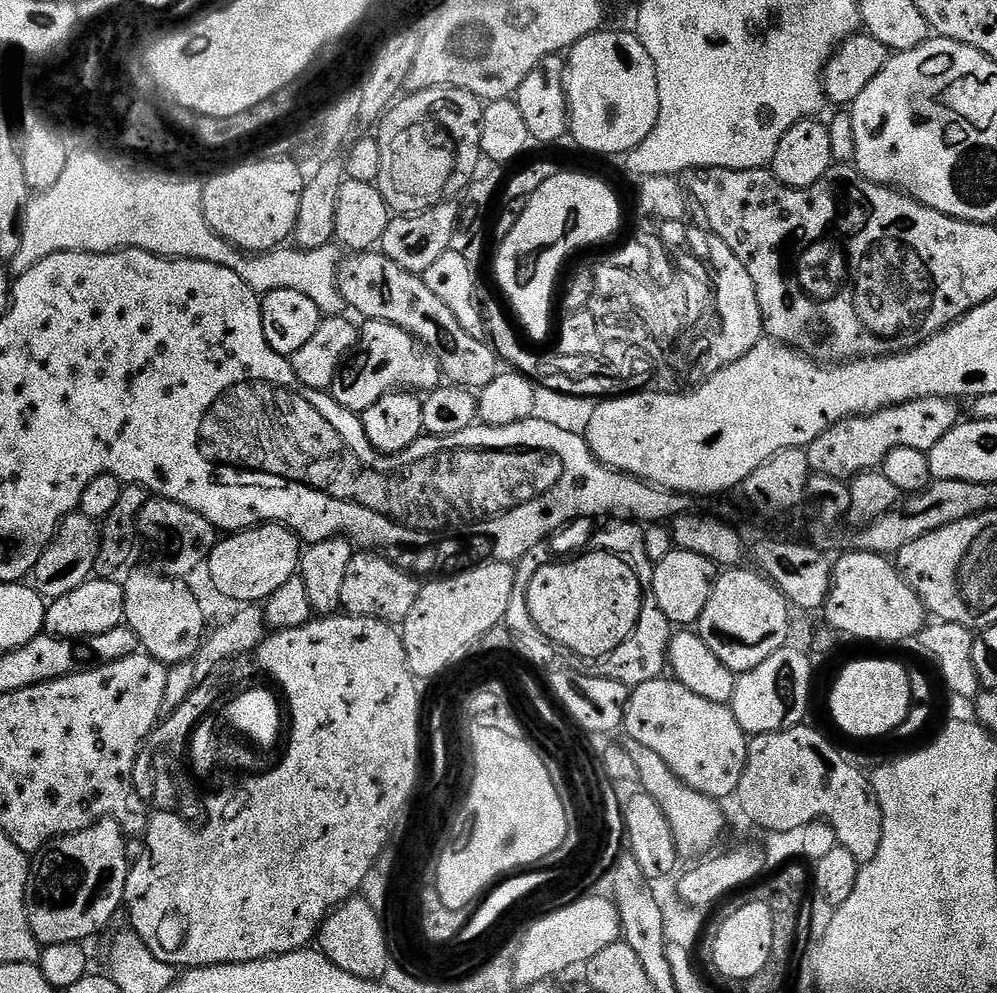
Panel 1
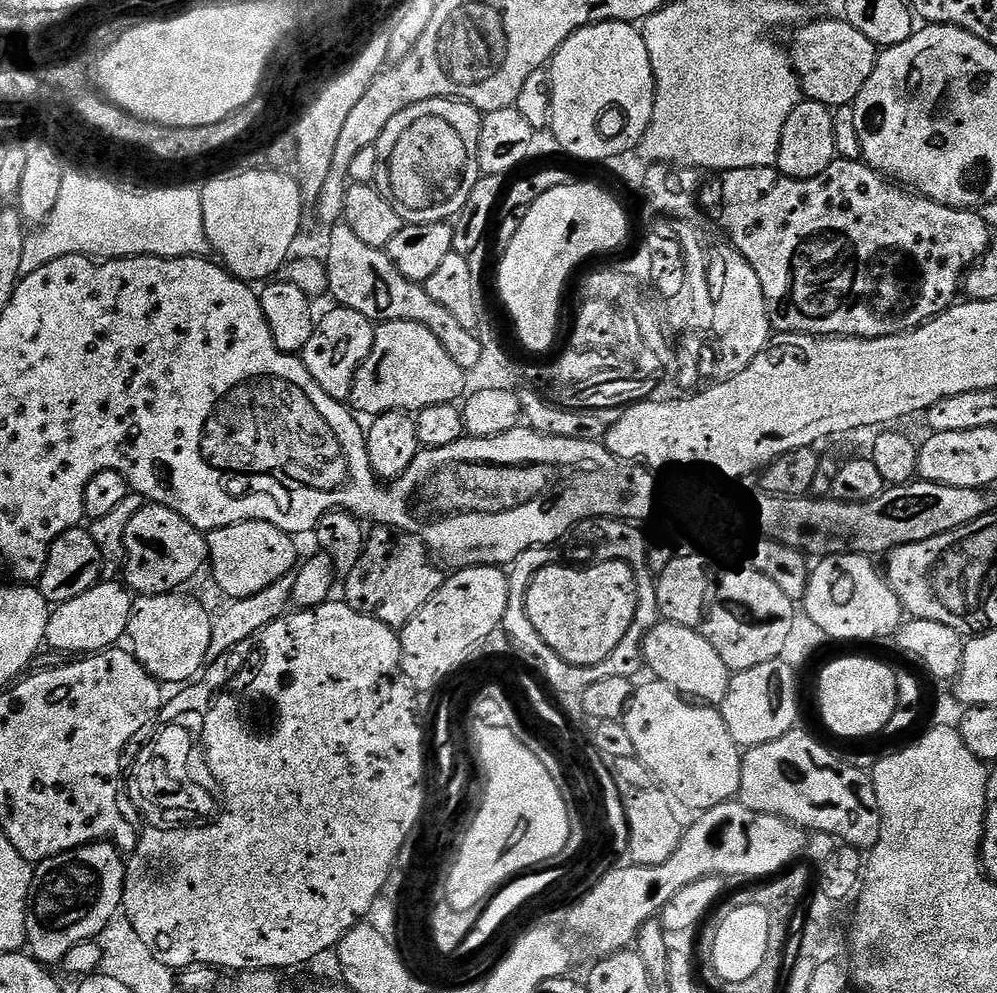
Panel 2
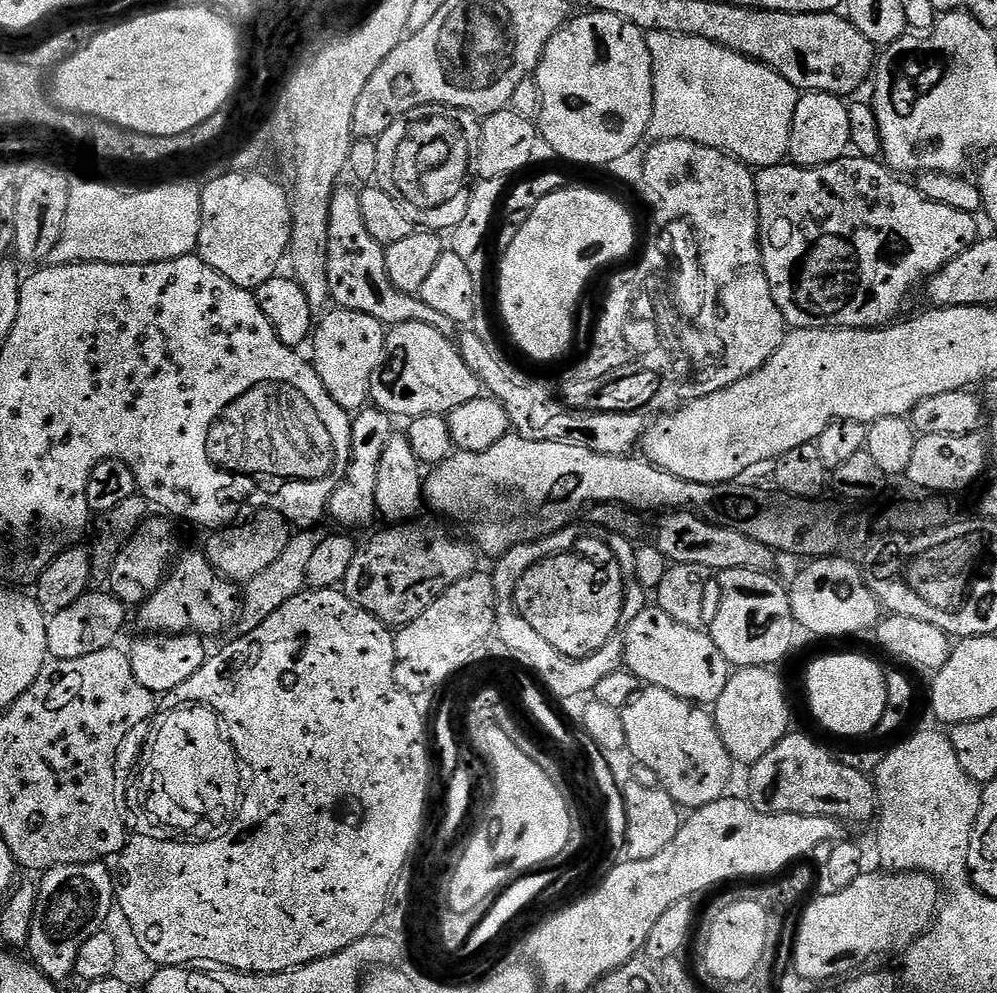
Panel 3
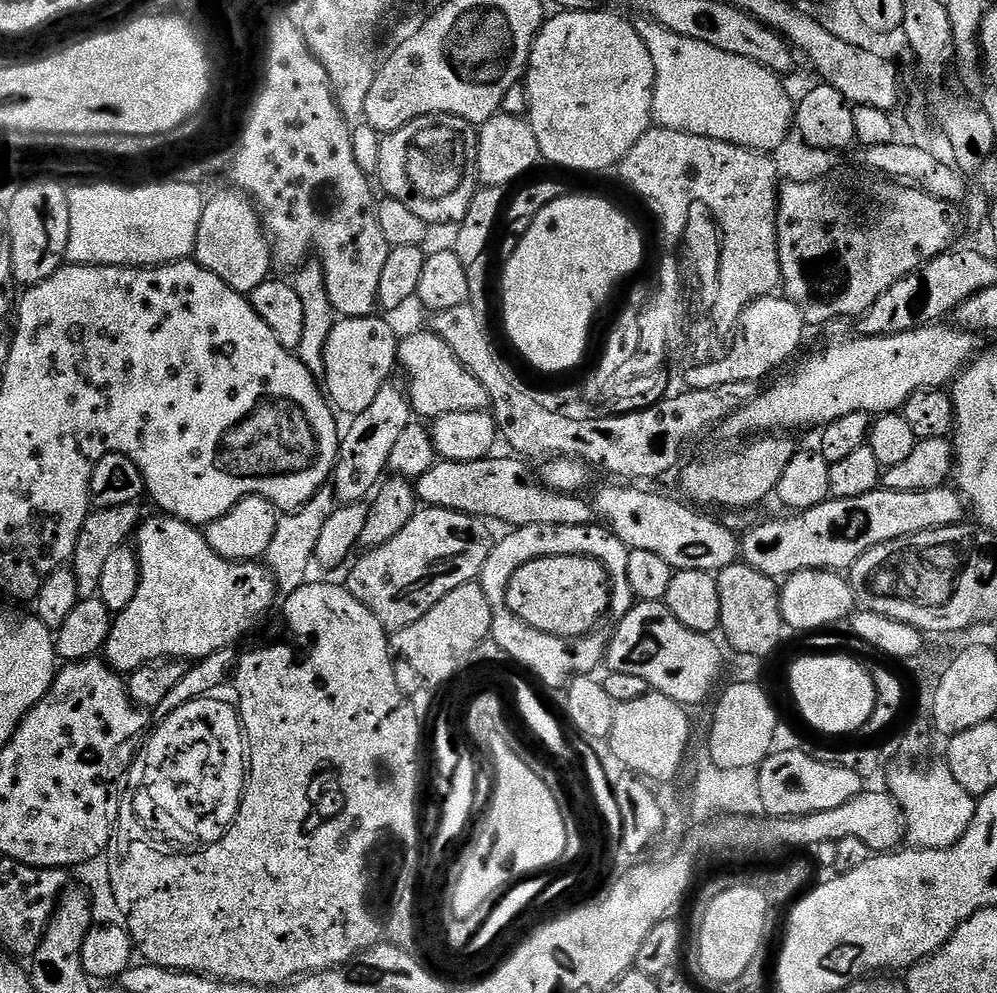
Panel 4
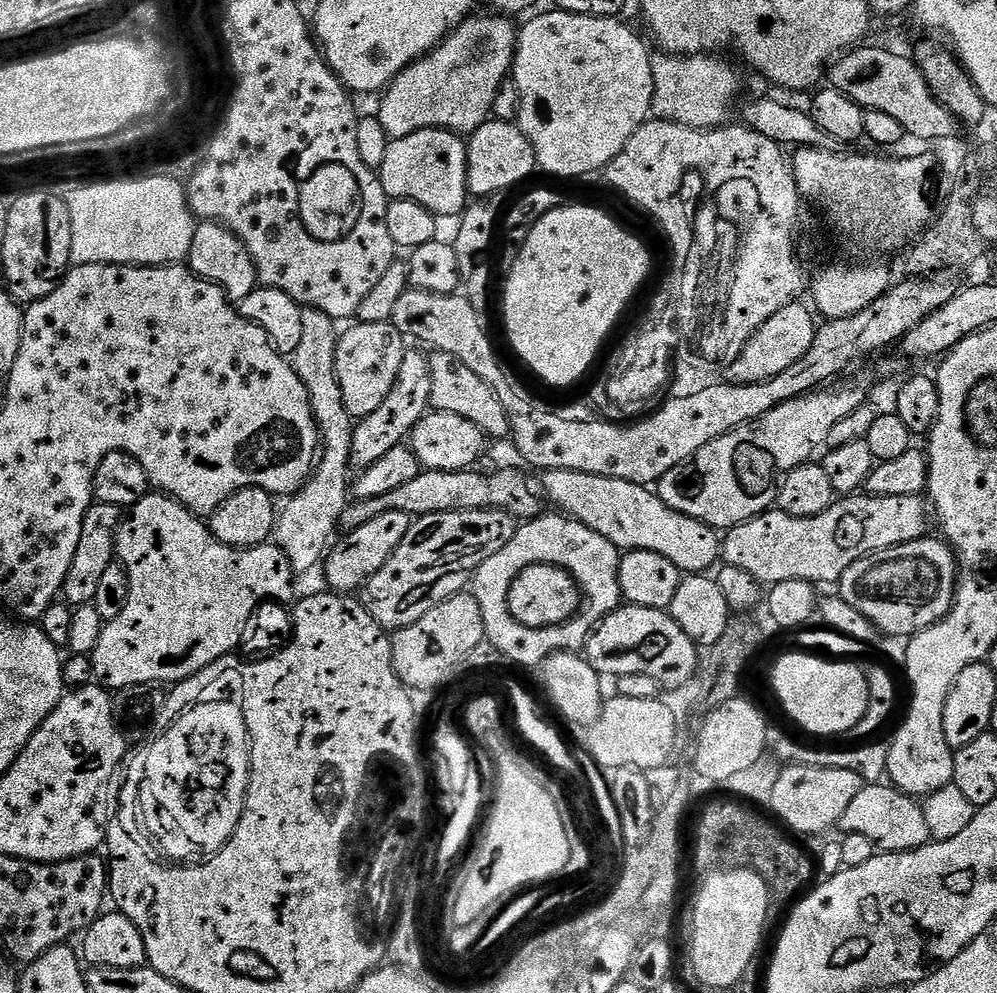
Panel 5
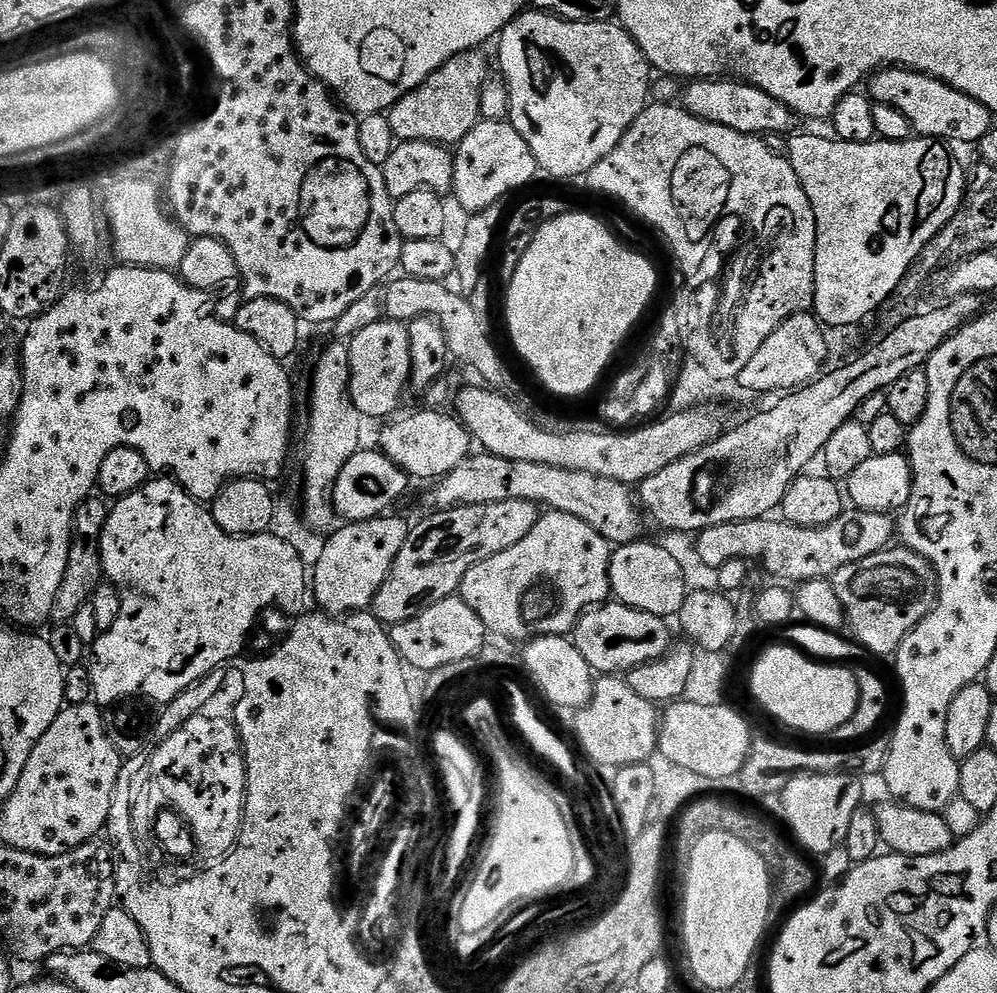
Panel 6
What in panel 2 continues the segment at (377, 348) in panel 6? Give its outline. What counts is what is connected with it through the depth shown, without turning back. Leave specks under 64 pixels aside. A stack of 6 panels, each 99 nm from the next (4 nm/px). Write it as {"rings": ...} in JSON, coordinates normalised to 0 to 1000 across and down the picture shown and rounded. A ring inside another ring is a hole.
{"rings":[[[340,308],[324,319],[318,321],[315,336],[311,336],[311,344],[307,344],[303,362],[307,373],[311,373],[311,381],[331,397],[331,401],[345,405],[352,400],[357,374],[367,365],[371,352],[375,348],[377,330],[374,323],[367,321],[359,312],[351,312]]]}

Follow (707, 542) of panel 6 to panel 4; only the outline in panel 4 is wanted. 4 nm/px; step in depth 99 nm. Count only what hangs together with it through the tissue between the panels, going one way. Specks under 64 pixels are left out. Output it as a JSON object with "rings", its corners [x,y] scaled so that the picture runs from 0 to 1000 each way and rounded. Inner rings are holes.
{"rings":[[[884,489],[861,502],[831,502],[807,516],[790,518],[787,524],[770,524],[759,532],[751,531],[744,540],[744,564],[775,582],[789,582],[804,574],[851,574],[877,550],[920,540],[922,536],[952,532],[968,524],[969,505],[958,490],[914,495]]]}

